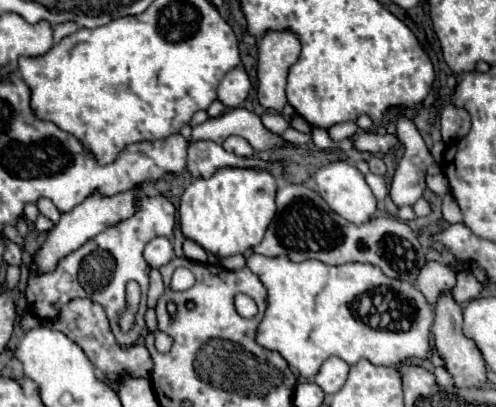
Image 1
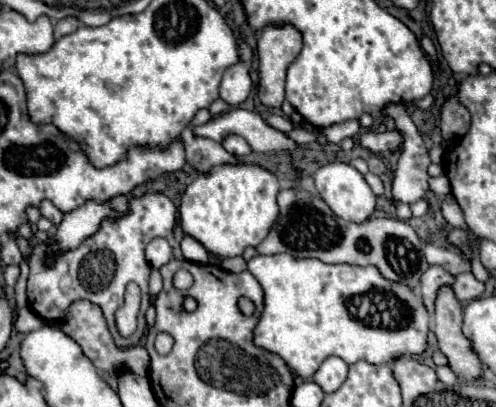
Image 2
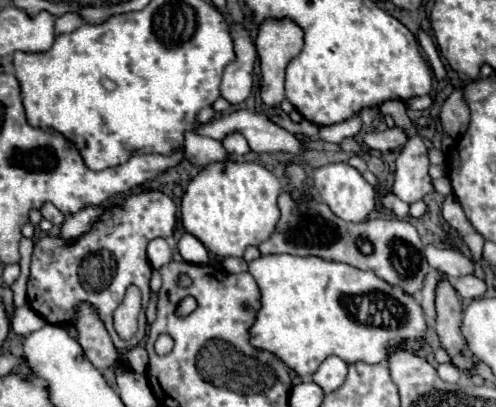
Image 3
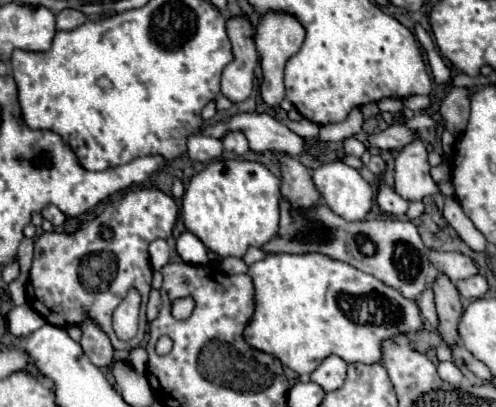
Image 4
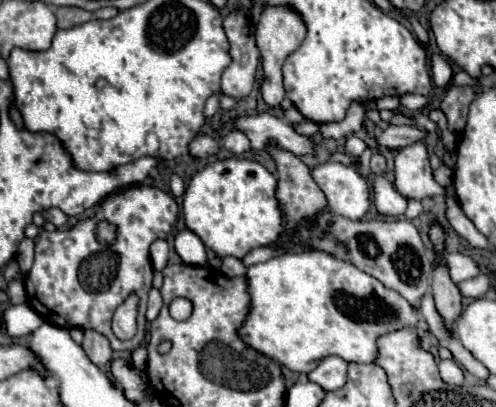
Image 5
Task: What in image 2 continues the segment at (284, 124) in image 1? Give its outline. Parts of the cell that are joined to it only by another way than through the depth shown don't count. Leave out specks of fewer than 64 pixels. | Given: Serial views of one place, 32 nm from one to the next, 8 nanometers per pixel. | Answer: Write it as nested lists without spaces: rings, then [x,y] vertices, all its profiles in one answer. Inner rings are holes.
[[[268,114],[266,120],[268,120],[268,124],[272,124],[274,128],[278,128],[278,130],[282,130],[282,132],[290,132],[290,130],[296,128],[296,126],[292,124],[292,120],[288,120],[288,118],[282,116],[282,114]]]

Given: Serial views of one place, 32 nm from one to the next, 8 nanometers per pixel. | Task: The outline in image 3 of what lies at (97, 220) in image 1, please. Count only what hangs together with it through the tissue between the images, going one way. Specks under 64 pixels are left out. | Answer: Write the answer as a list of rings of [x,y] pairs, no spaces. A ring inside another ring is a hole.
[[[92,206],[92,208],[84,208],[80,210],[78,214],[72,214],[72,216],[66,216],[64,224],[62,224],[62,232],[60,236],[68,238],[68,240],[76,240],[80,234],[88,232],[90,226],[100,218],[100,208]]]

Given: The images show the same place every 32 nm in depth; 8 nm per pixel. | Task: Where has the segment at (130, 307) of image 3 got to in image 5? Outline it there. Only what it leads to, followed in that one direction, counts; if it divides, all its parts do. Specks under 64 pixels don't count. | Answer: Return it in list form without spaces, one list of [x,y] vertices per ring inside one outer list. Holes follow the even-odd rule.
[[[136,294],[128,296],[128,300],[114,312],[112,318],[112,332],[120,338],[120,340],[128,340],[136,334],[136,306],[138,306],[138,298]]]

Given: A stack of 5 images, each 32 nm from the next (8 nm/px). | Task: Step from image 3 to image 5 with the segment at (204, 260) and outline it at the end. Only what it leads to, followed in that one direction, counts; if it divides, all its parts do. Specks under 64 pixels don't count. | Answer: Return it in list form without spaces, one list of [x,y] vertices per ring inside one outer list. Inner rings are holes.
[[[190,230],[178,232],[174,236],[172,244],[184,264],[190,264],[190,266],[204,266],[206,264],[206,248],[194,232],[190,232]]]

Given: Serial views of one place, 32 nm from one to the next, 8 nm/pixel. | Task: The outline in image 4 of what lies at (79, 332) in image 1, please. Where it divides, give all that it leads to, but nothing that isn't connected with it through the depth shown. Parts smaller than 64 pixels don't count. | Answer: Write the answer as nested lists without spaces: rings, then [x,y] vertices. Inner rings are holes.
[[[84,322],[84,324],[80,324],[80,328],[82,328],[80,344],[82,344],[86,356],[90,358],[90,362],[98,368],[110,366],[114,348],[112,348],[108,336],[104,332],[100,332],[100,328],[96,328],[96,324],[92,324],[92,322]],[[142,346],[130,352],[130,364],[132,364],[134,370],[140,372],[140,374],[146,372],[146,360],[148,360],[148,354],[146,354],[146,350],[144,350]]]

